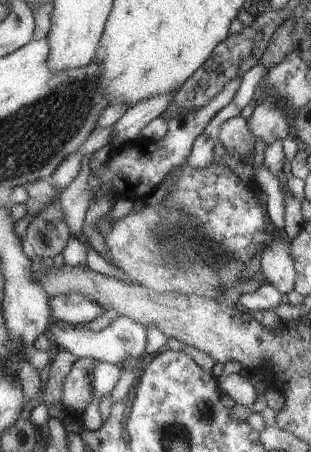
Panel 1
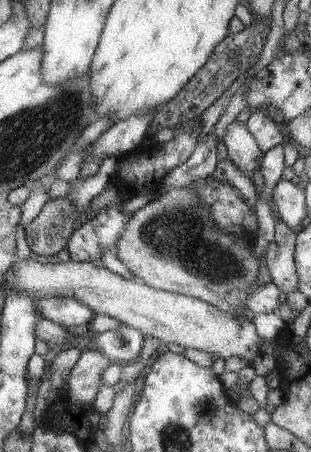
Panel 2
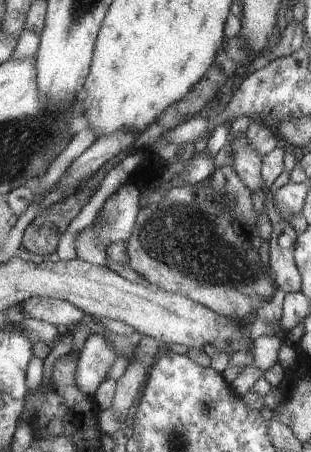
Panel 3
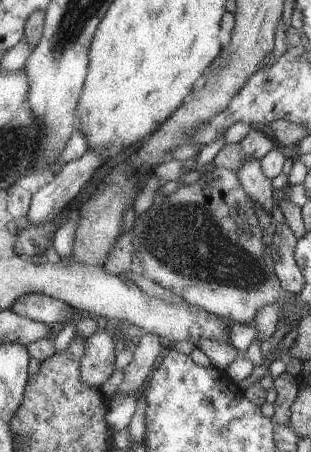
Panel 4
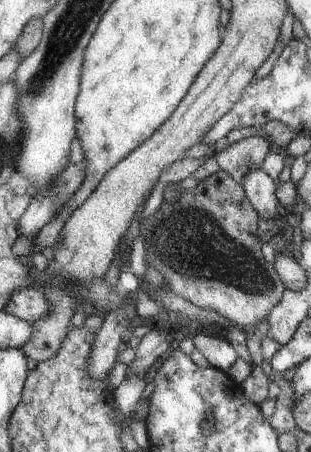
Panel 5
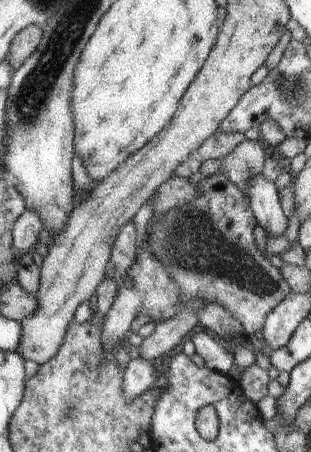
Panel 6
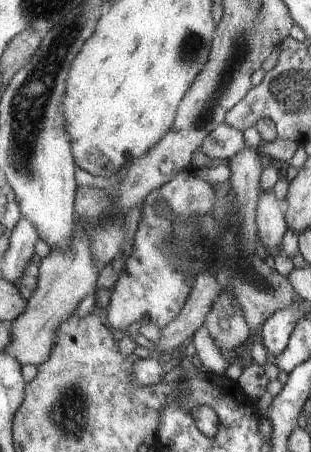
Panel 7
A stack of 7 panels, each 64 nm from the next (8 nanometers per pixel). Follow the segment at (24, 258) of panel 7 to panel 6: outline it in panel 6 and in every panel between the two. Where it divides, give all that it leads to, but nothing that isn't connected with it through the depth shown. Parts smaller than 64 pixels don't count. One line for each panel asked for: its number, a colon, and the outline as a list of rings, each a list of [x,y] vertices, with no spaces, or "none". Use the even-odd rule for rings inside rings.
6: [[[29,208],[17,220],[17,224],[13,228],[13,232],[15,232],[15,248],[13,248],[15,258],[27,254],[33,246],[37,246],[37,240],[39,240],[39,234],[43,228],[45,228],[45,220],[39,214],[39,210],[35,210],[35,208],[33,210]]]

